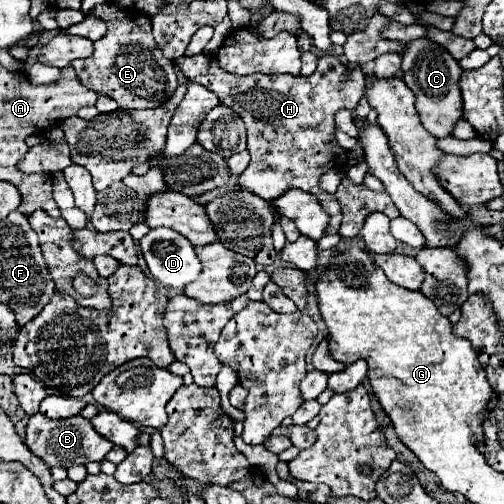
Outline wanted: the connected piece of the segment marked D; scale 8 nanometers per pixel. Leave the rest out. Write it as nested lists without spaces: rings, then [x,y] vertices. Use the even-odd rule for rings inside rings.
[[[151,229],[139,243],[141,243],[141,251],[143,251],[143,257],[147,261],[151,275],[161,285],[183,291],[185,285],[189,285],[191,281],[195,281],[201,275],[201,261],[195,255],[193,245],[181,233],[177,233],[173,229]]]

